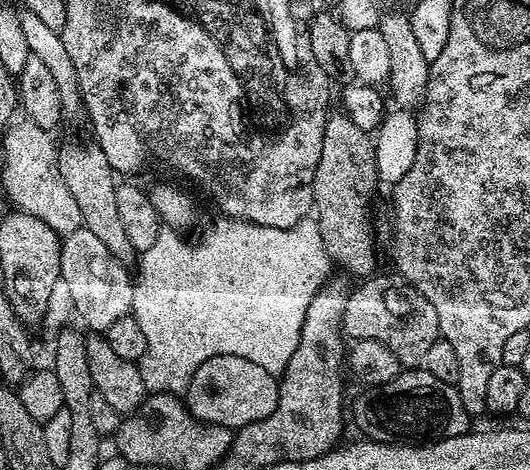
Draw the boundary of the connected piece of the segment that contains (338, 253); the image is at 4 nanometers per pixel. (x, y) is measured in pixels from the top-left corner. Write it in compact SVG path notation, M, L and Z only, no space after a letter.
M334 111L327 115L324 122L324 146L320 146L320 162L316 162L314 175L312 216L318 221L320 238L331 261L357 278L366 278L375 271L374 252L370 249L370 236L366 233L366 207L370 204L370 191L380 184L374 141L371 133L360 130L360 126L356 126L356 122L352 122L345 112Z

